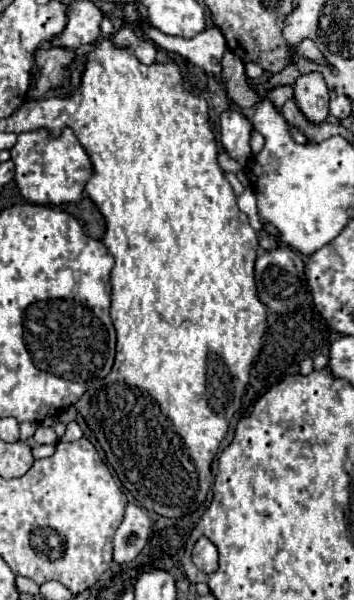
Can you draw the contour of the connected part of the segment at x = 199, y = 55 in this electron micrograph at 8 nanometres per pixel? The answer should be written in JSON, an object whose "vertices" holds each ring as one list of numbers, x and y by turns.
{"vertices":[[147,26,143,30,147,38,153,40,157,46,165,48,167,52,181,54,195,66,203,68,207,74,215,76,217,80,221,78,221,58,225,52,225,38,219,32,219,28,207,28,191,40,179,38,179,36,167,36,153,26]]}

